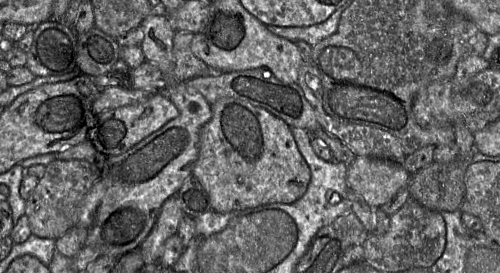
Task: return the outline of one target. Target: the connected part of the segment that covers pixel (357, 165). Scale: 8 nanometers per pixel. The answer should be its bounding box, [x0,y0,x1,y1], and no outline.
[347,156,410,208]

